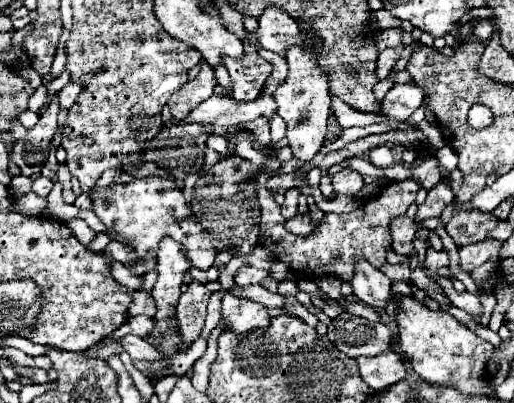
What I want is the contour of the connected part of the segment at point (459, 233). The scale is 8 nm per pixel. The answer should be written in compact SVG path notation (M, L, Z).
M456 210L452 220L446 224L446 232L452 236L456 246L466 246L482 242L486 238L486 232L492 230L496 224L498 220L492 214L482 214L478 210Z

